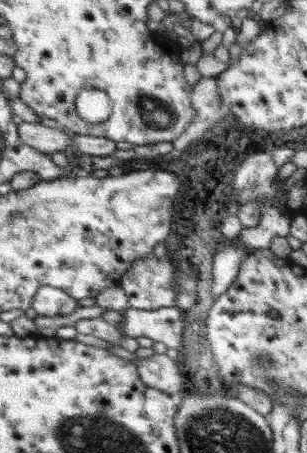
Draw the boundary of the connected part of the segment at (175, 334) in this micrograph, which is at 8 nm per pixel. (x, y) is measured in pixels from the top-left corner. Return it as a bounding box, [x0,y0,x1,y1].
[118,305,186,350]

